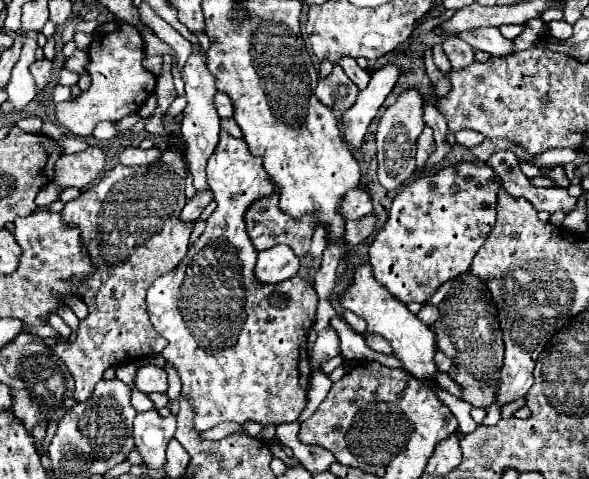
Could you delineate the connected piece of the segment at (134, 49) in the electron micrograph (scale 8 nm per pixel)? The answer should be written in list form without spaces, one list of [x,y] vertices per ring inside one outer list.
[[[111,20],[97,26],[97,30],[93,32],[93,42],[89,46],[91,62],[87,72],[91,76],[91,88],[81,96],[67,102],[59,102],[55,106],[59,126],[65,128],[71,136],[85,138],[91,136],[93,128],[103,120],[119,122],[129,114],[137,114],[155,88],[155,74],[143,68],[143,56],[143,40],[135,26],[119,20]]]

